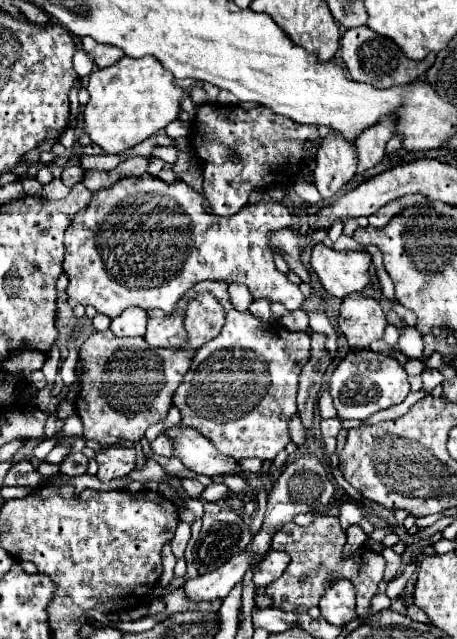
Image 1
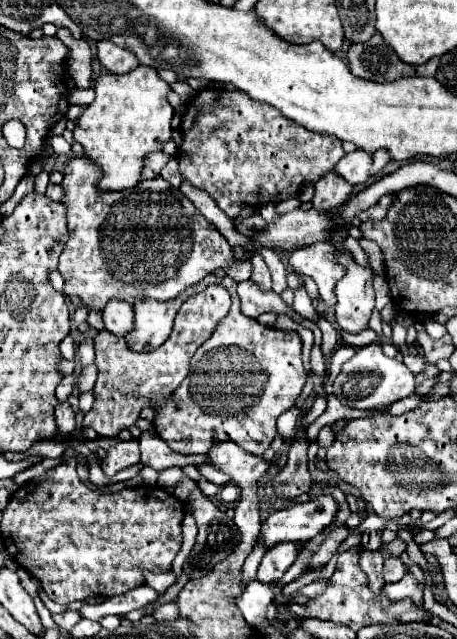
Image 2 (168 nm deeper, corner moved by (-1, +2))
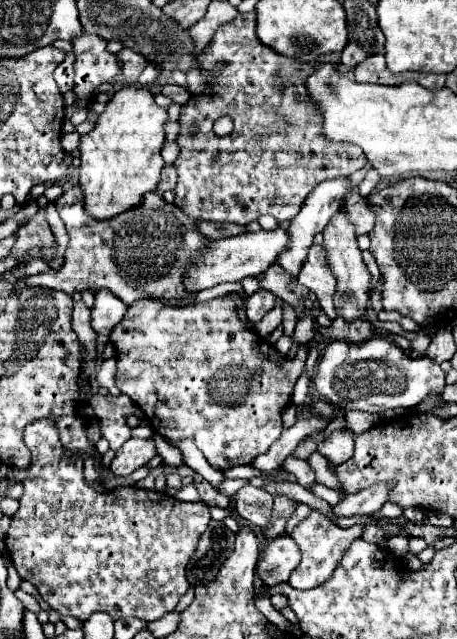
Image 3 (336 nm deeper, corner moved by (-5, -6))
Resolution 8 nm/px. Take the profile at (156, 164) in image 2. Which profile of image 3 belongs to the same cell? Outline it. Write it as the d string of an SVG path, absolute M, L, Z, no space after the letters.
M165 165L163 167L163 173L161 173L161 183L159 183L159 191L165 193L165 191L173 191L177 185L177 171L173 165Z

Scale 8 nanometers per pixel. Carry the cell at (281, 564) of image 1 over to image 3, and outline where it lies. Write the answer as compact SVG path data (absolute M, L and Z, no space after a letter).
M289 535L271 539L263 549L257 563L257 575L265 585L277 585L289 581L291 571L299 565L301 551Z

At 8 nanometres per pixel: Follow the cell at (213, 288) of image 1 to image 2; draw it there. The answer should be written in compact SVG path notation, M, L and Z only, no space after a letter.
M207 275L197 285L185 289L185 293L179 293L173 301L137 301L133 305L135 327L125 339L135 351L153 351L153 347L159 347L169 337L175 313L183 301L213 283L223 285L231 293L231 311L217 325L213 337L197 349L189 375L159 409L155 429L173 451L183 455L207 453L213 441L235 441L241 449L253 455L263 455L277 437L275 421L295 405L307 379L301 359L303 343L297 331L265 327L257 319L245 317L239 309L239 297L235 291L237 283L227 275Z

